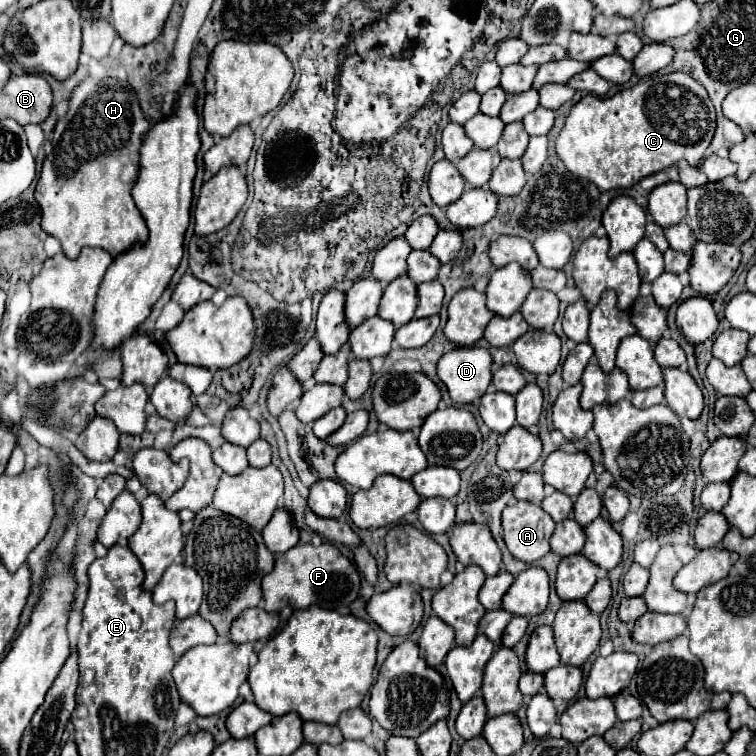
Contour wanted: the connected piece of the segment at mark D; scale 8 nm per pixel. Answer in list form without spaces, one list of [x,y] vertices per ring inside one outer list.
[[[457,347],[453,351],[447,351],[439,363],[437,363],[437,377],[445,383],[451,401],[457,405],[465,403],[477,403],[489,389],[491,383],[491,355],[487,349],[481,347]]]

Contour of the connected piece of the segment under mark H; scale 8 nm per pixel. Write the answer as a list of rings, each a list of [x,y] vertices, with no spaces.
[[[87,77],[73,89],[69,111],[55,125],[53,153],[45,157],[35,189],[35,197],[43,213],[41,227],[45,233],[61,241],[63,253],[69,259],[75,259],[83,247],[101,247],[115,257],[127,251],[131,245],[147,241],[147,225],[135,207],[131,187],[139,173],[141,135],[149,131],[149,127],[151,125],[141,111],[137,93],[127,81],[115,77],[103,77],[101,81],[95,81],[93,77]]]

